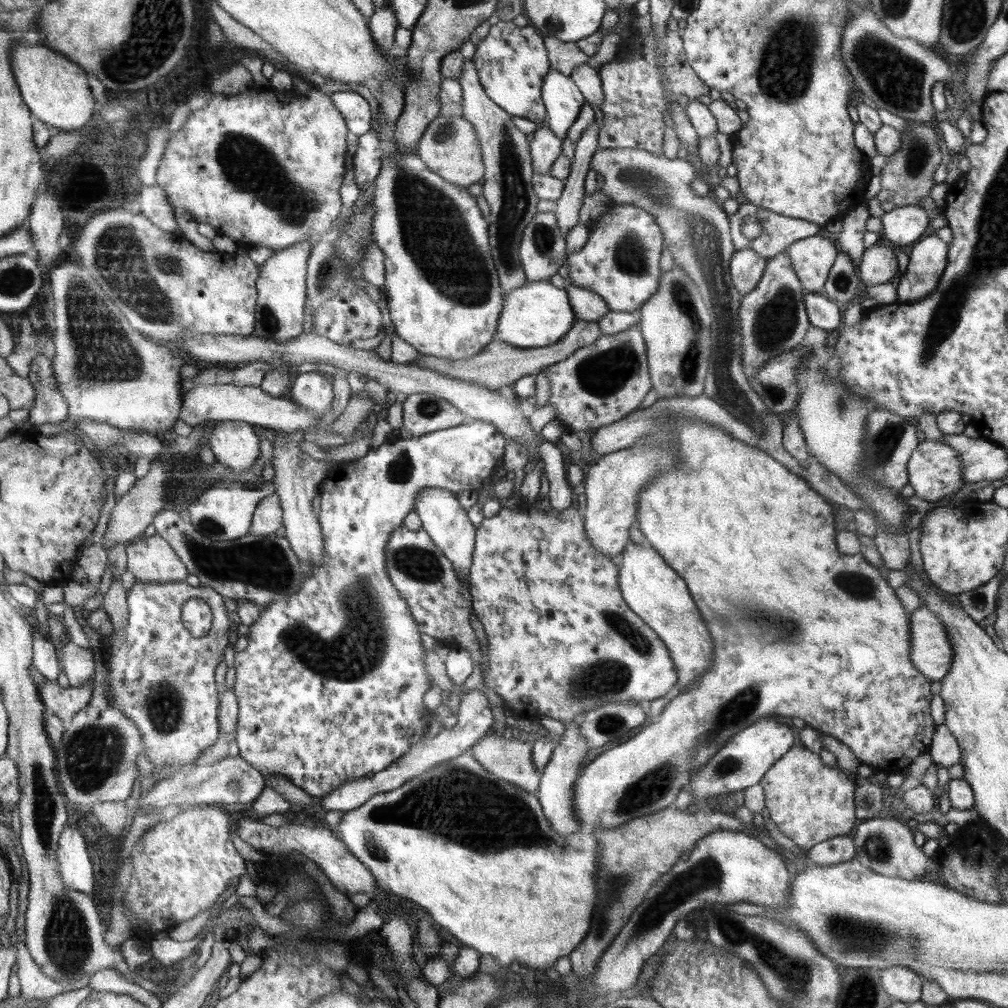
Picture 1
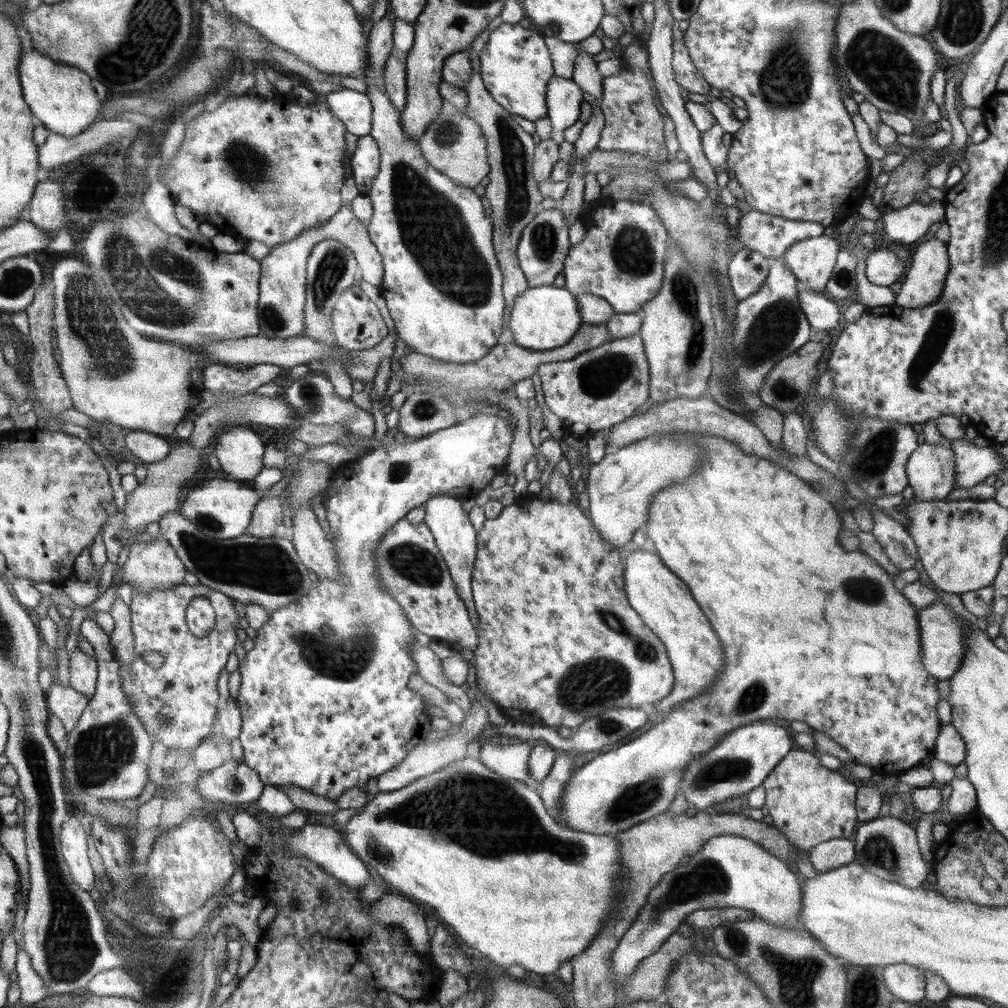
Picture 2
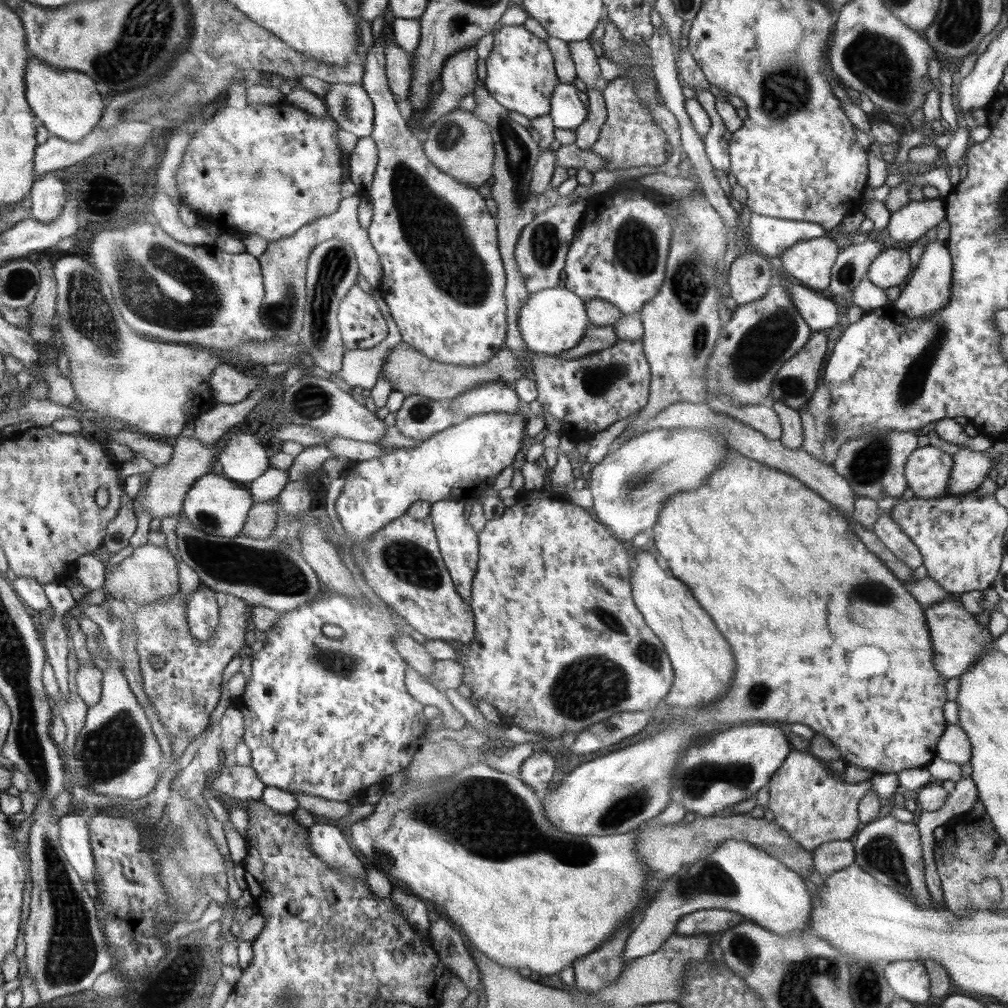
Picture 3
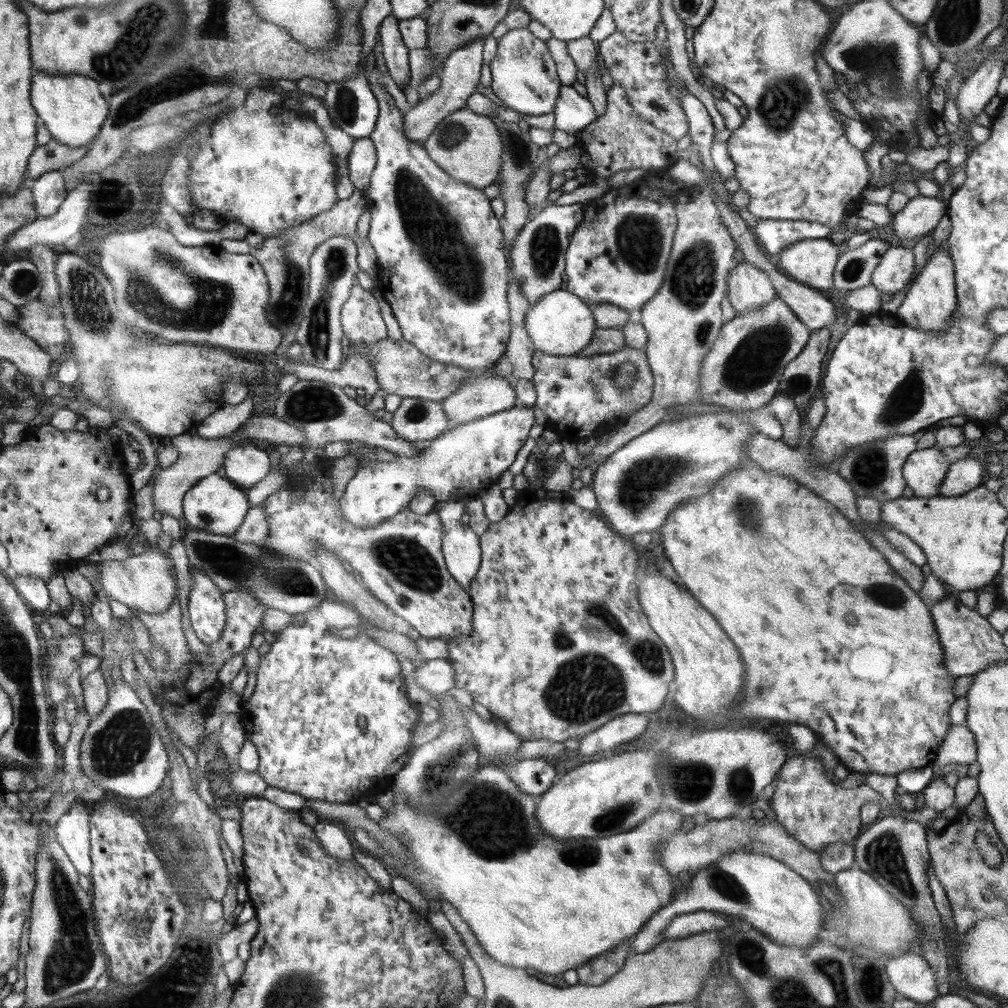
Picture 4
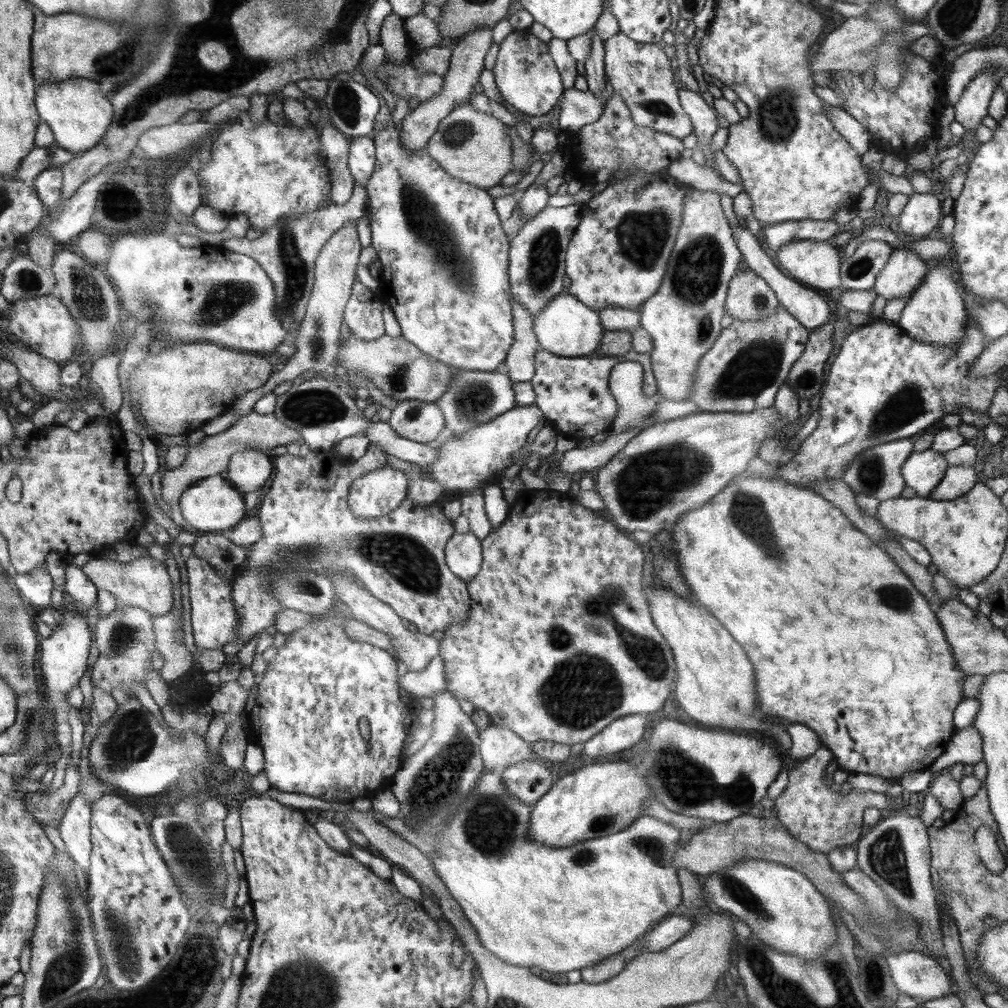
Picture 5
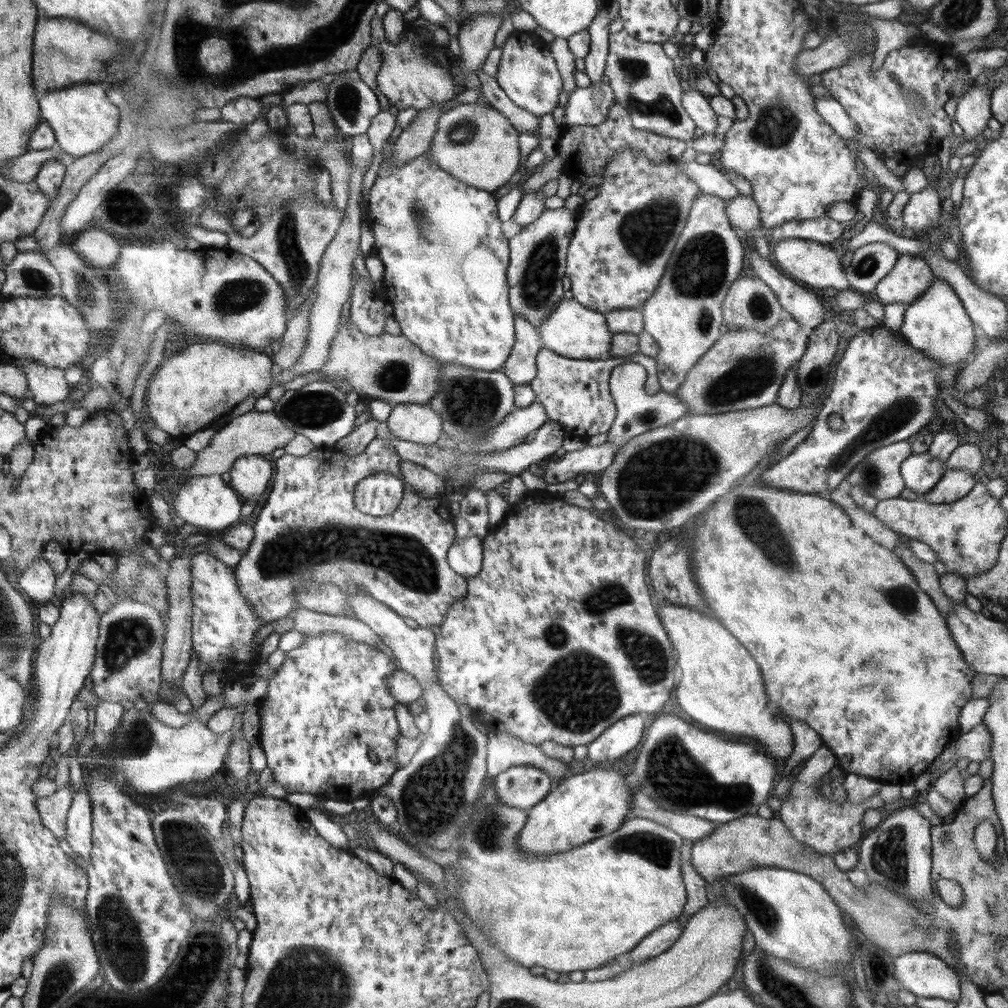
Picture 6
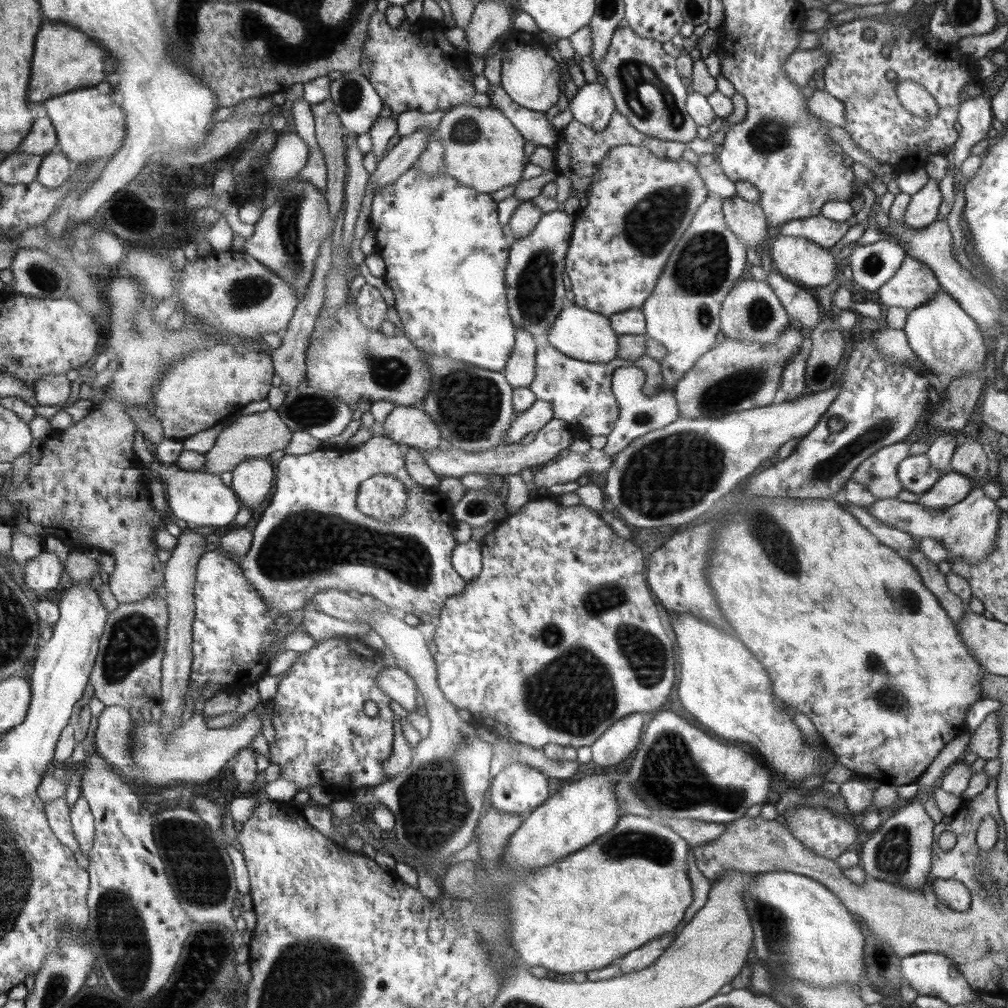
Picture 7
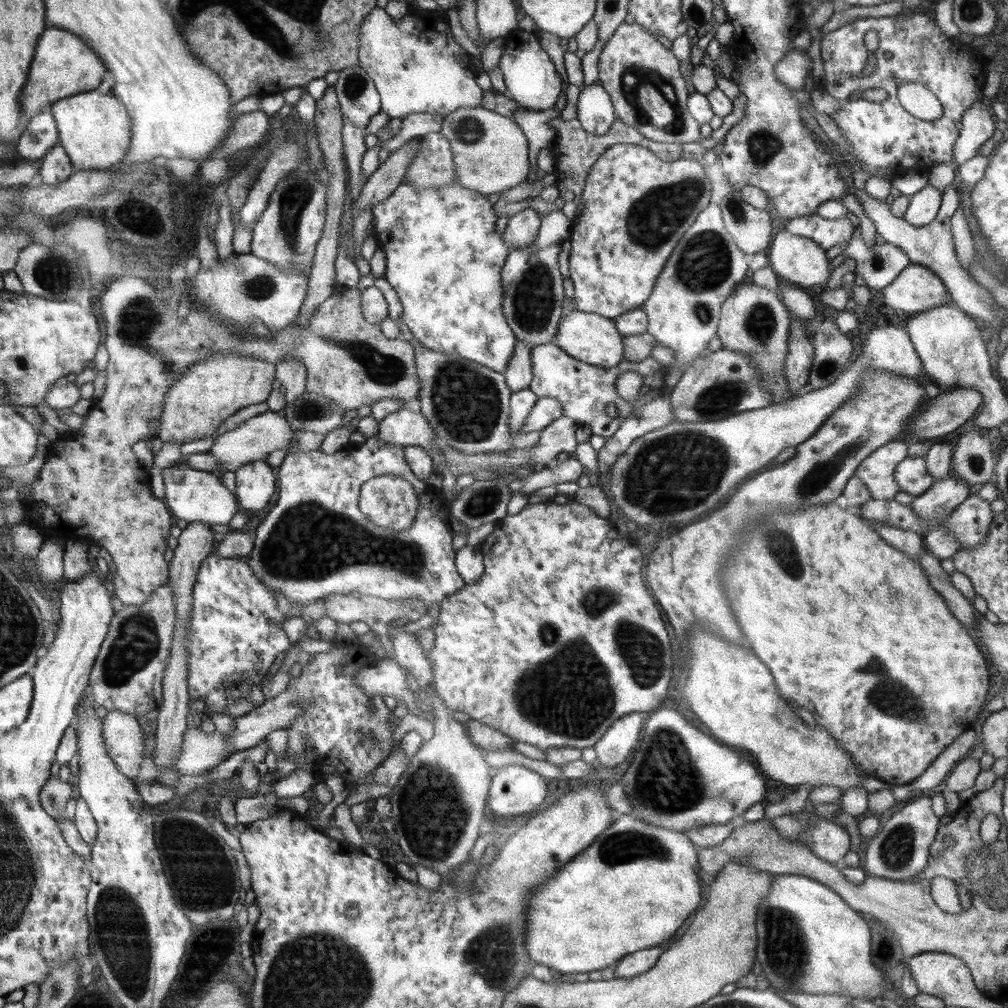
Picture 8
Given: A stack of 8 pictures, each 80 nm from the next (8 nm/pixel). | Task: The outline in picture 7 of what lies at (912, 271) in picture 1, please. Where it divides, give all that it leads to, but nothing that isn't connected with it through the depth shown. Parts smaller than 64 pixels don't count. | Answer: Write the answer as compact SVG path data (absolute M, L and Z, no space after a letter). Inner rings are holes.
M942 288L928 302L908 312L903 331L920 362L935 375L946 374L958 379L985 368L988 348L984 347L980 327Z

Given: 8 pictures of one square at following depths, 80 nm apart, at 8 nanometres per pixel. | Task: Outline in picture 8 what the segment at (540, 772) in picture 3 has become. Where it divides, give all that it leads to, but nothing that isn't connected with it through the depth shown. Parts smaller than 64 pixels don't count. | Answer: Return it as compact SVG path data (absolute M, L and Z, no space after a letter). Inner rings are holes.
M524 766L501 767L491 778L487 812L497 818L514 820L542 805L547 784L546 778Z

